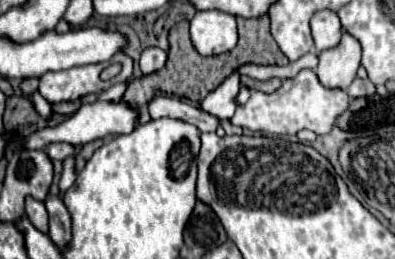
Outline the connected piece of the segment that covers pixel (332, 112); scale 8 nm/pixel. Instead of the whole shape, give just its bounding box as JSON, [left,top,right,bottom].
[231,69,349,135]

